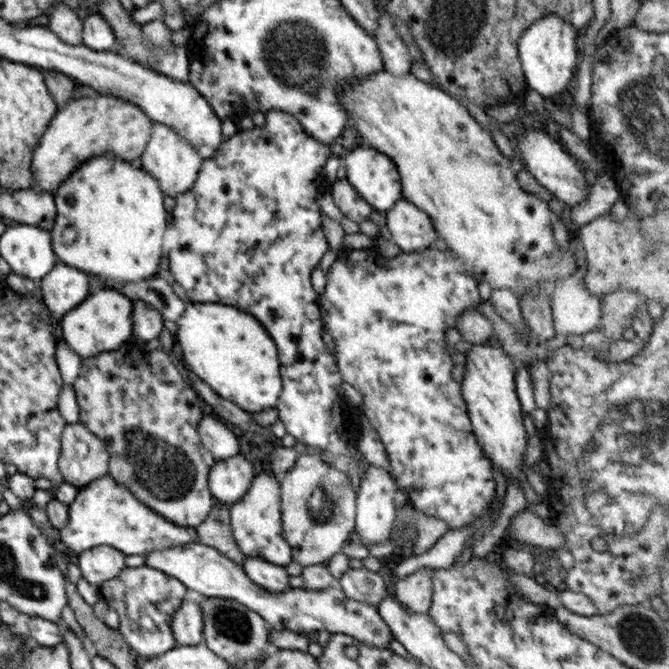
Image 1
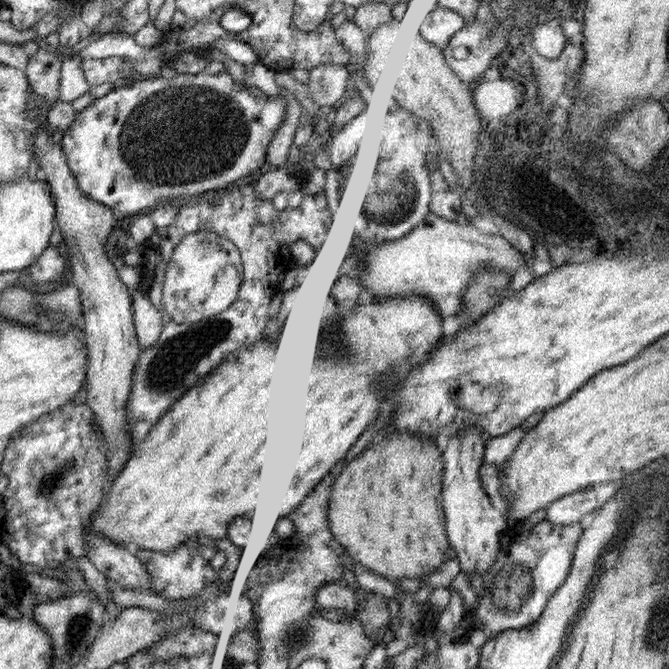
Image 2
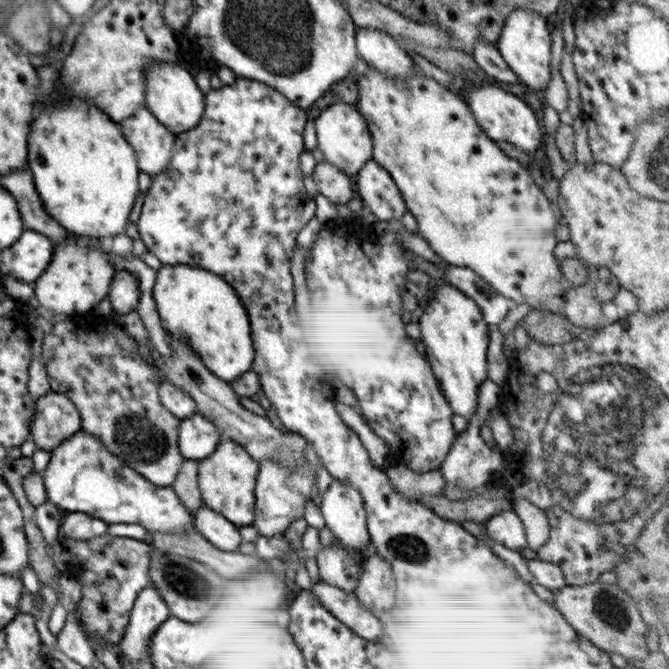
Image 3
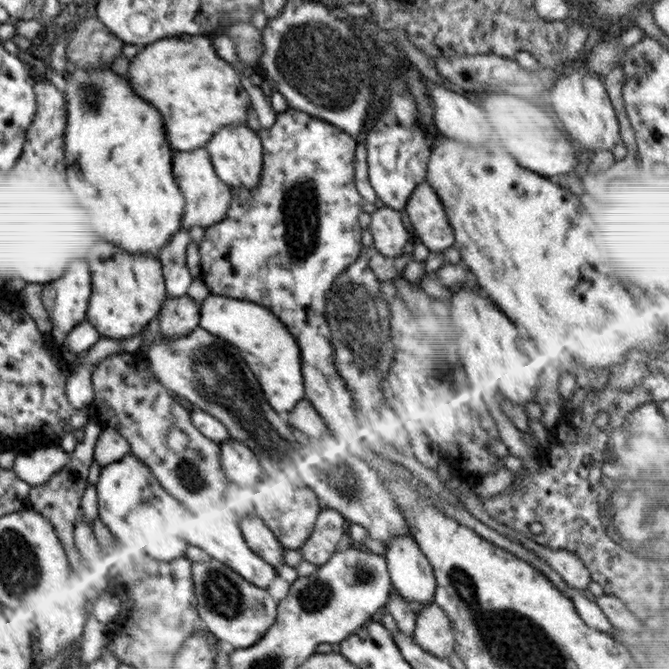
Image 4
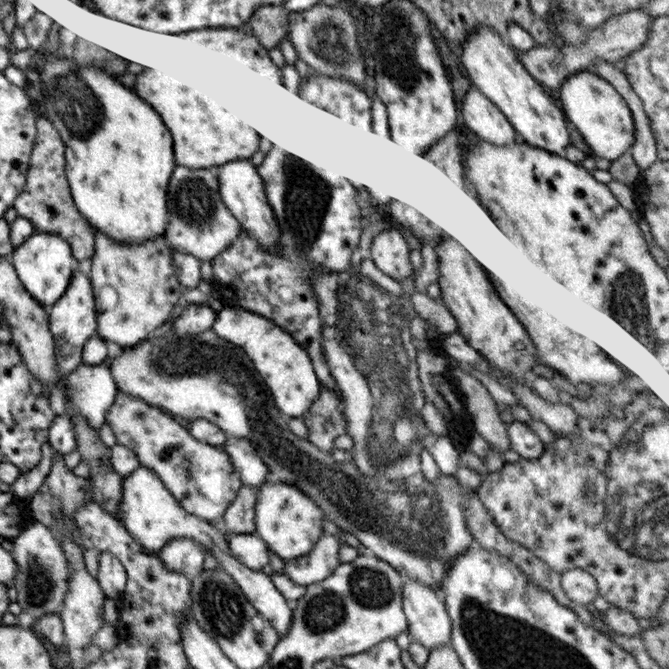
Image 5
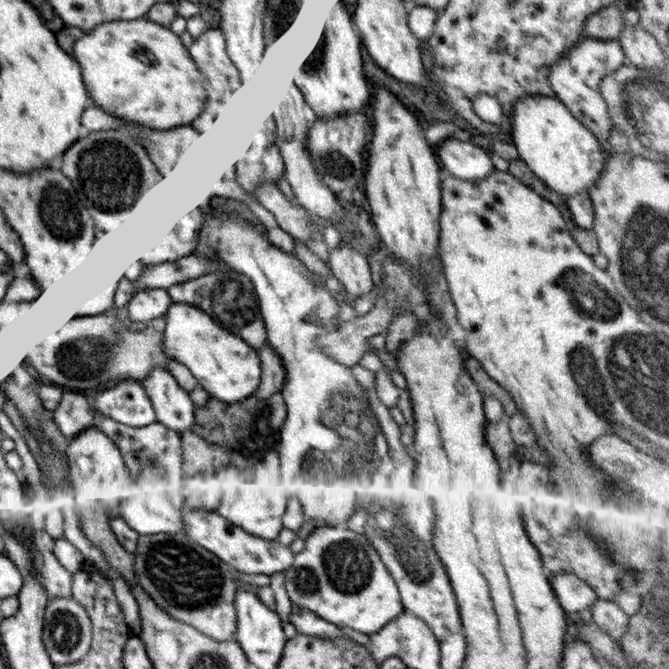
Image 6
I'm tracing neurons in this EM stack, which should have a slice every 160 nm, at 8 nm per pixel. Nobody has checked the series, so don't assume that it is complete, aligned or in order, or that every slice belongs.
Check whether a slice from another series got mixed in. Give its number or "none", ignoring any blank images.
2

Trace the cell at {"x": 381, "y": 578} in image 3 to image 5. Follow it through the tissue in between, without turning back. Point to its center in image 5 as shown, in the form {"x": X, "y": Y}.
{"x": 444, "y": 666}

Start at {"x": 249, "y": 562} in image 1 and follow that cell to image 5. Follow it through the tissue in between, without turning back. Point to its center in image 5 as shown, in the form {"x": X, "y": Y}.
{"x": 250, "y": 550}

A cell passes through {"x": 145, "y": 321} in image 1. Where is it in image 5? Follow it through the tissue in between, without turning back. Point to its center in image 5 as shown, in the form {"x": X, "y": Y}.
{"x": 196, "y": 319}

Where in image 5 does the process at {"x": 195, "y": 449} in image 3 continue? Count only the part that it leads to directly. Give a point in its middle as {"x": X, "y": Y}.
{"x": 245, "y": 459}

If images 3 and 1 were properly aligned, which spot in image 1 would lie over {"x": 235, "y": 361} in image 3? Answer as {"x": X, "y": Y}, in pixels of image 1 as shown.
{"x": 264, "y": 392}

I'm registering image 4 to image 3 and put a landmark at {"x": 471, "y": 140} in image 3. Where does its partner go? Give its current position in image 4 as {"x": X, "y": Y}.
{"x": 519, "y": 177}

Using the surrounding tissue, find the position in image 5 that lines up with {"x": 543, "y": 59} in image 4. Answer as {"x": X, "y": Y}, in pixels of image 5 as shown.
{"x": 544, "y": 43}

